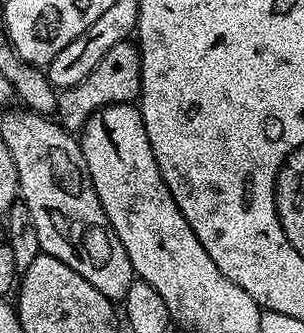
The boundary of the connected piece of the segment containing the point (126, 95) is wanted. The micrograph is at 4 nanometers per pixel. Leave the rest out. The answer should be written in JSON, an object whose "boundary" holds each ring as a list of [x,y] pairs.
{"boundary":[[[134,42],[118,43],[97,61],[93,73],[85,77],[72,87],[62,88],[58,92],[59,105],[57,108],[57,122],[60,127],[72,133],[82,132],[83,126],[89,121],[89,117],[114,103],[134,104],[139,97],[141,89],[141,57],[139,48]]]}

